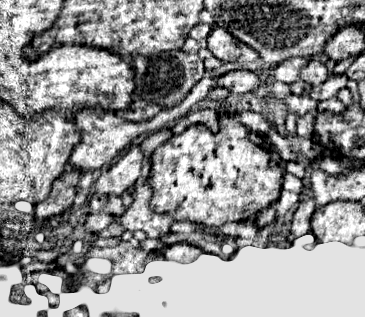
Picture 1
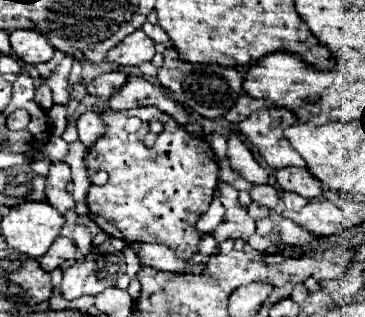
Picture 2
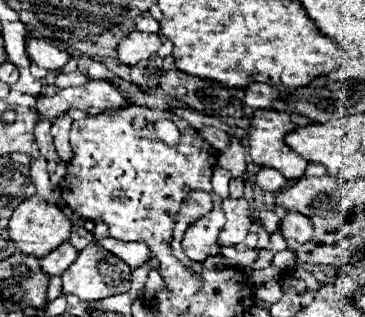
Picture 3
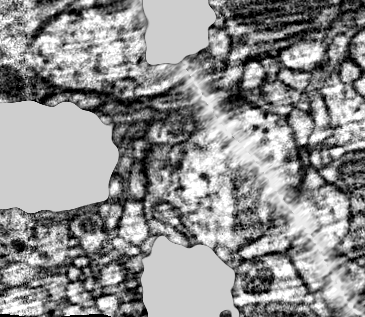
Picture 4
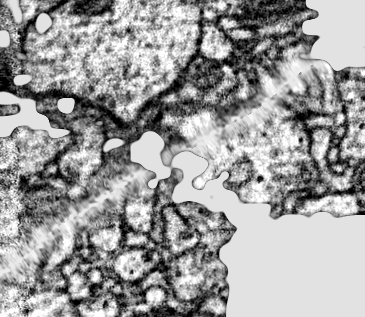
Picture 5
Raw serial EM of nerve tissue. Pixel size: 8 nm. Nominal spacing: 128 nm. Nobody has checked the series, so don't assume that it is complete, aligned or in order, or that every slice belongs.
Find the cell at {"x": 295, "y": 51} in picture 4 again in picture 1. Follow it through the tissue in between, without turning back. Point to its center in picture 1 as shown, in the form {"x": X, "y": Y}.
{"x": 350, "y": 42}

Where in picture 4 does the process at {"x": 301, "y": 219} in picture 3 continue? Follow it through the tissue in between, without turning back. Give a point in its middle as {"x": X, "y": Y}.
{"x": 88, "y": 229}

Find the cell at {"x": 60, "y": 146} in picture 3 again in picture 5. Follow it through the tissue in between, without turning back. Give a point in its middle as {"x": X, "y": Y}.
{"x": 314, "y": 121}

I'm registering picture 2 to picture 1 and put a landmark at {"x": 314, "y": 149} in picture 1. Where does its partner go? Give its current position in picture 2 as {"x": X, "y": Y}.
{"x": 54, "y": 149}

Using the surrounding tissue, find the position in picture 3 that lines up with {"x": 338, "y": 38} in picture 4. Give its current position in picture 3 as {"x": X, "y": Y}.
{"x": 22, "y": 37}

